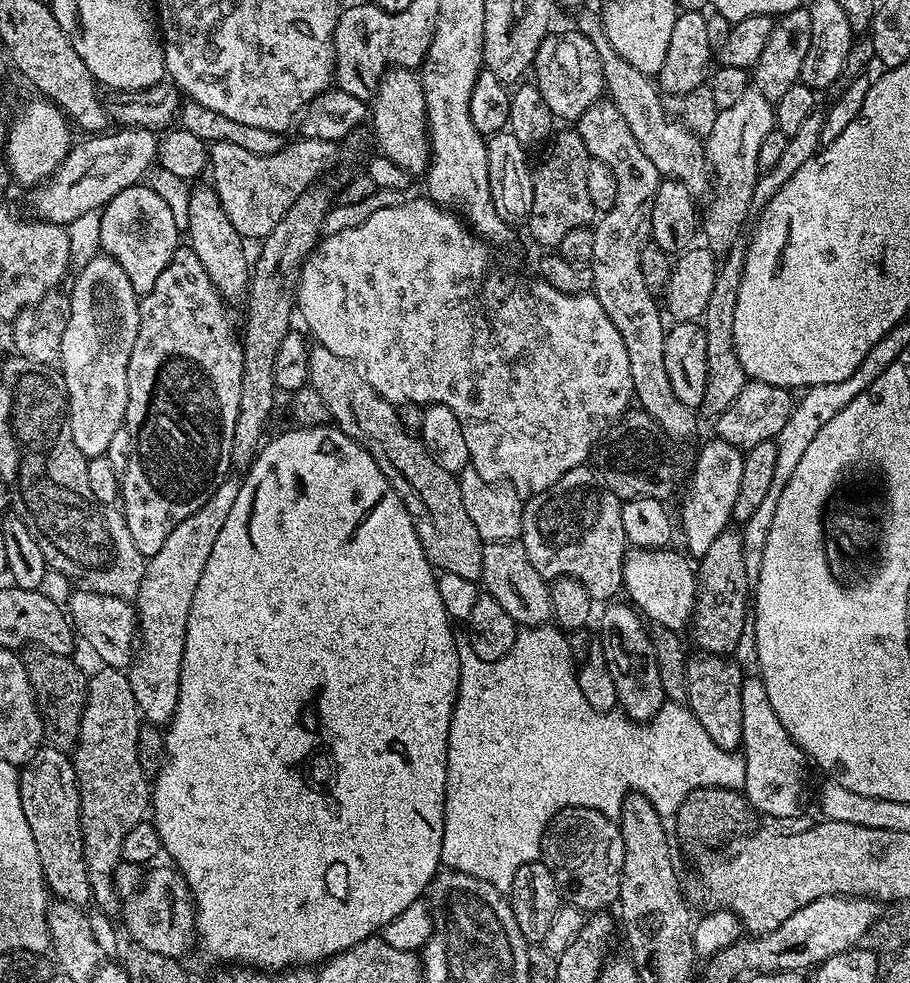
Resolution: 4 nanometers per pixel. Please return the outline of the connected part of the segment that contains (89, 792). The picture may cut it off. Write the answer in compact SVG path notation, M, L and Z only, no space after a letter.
M107 666L92 672L88 678L86 706L82 710L80 733L74 751L72 764L76 767L76 781L80 791L80 825L82 846L86 858L86 878L90 878L91 903L97 904L104 912L119 913L122 908L120 895L114 890L114 870L120 864L122 841L126 834L138 826L150 812L150 779L142 772L138 762L138 734L142 717L134 702L134 690L130 690L127 675L121 669Z

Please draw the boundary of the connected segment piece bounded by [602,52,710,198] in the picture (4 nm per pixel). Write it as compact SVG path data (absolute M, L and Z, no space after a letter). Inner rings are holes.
M612 52L604 56L602 70L607 99L620 111L622 118L626 118L630 134L634 134L638 146L642 146L642 154L646 154L646 158L654 162L661 177L682 182L682 186L686 186L686 190L690 190L693 197L700 198L703 192L705 195L710 188L710 169L705 141L694 135L679 119L671 120L668 117L668 112L660 101L662 92L657 81L651 76L642 74L642 70L630 66L626 58L612 56Z

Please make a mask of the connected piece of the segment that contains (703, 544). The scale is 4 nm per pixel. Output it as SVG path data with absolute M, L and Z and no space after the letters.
M712 438L709 444L701 446L696 465L692 468L692 481L680 504L680 520L678 516L679 527L680 524L684 527L683 547L689 557L704 556L714 538L718 538L718 534L725 532L733 523L734 498L738 498L738 486L742 483L743 461L744 452L725 440Z

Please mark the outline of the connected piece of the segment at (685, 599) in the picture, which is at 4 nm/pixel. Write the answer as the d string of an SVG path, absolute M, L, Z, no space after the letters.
M633 547L624 557L623 591L626 596L628 592L628 600L635 605L641 617L647 618L653 625L683 633L689 627L690 617L696 610L696 574L693 565L688 565L689 557L683 551L672 551L668 548Z

